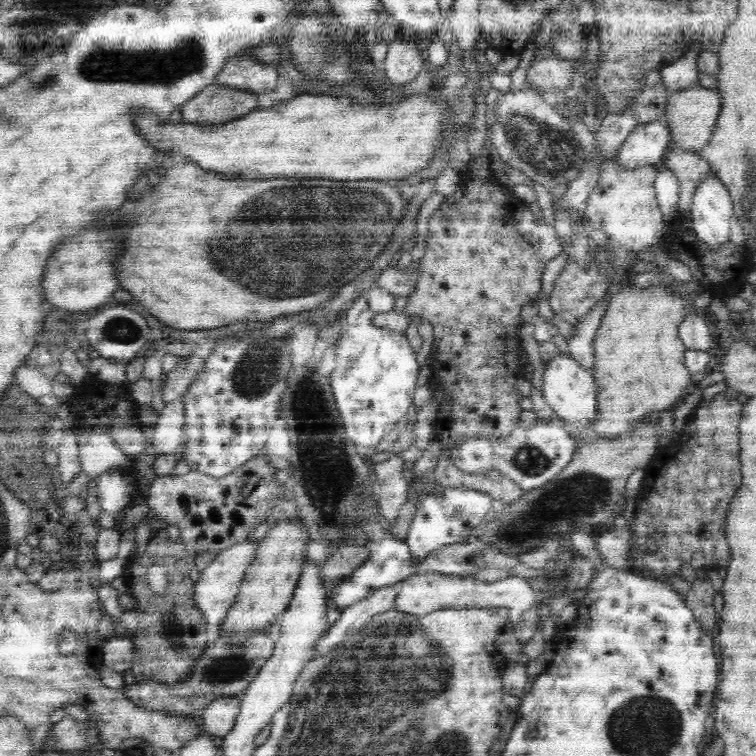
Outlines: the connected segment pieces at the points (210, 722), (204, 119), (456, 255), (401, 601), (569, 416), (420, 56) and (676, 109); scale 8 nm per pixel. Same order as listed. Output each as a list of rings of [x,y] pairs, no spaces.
[[[236,696],[222,697],[213,700],[197,715],[202,732],[209,736],[223,737],[233,729],[236,717],[240,712],[241,700]]]
[[[210,84],[194,98],[184,102],[182,122],[222,124],[260,108],[258,95],[226,85]]]
[[[473,172],[462,175],[457,191],[444,198],[438,210],[429,220],[424,256],[418,262],[418,284],[405,302],[398,305],[398,311],[404,314],[420,316],[421,320],[433,326],[433,344],[429,359],[433,362],[433,374],[429,383],[433,398],[440,410],[433,432],[441,442],[440,458],[432,481],[442,487],[465,487],[488,493],[493,500],[505,505],[518,501],[523,496],[509,476],[496,470],[488,474],[468,474],[456,468],[450,460],[449,452],[468,438],[485,434],[489,438],[505,438],[520,422],[522,395],[516,392],[516,386],[522,376],[525,351],[521,346],[520,328],[524,323],[520,319],[520,310],[526,302],[536,301],[542,288],[543,270],[551,258],[562,251],[569,250],[565,242],[558,238],[556,227],[541,225],[534,218],[528,204],[517,199],[512,187],[497,185],[494,179],[484,181]]]
[[[421,572],[412,575],[400,582],[400,592],[393,602],[396,611],[412,615],[426,615],[430,612],[441,609],[466,608],[500,608],[509,609],[507,620],[512,622],[513,628],[520,622],[521,616],[529,609],[533,608],[536,602],[543,602],[544,598],[551,594],[551,591],[544,588],[538,589],[530,585],[530,581],[525,578],[511,576],[486,584],[473,578],[445,575],[439,572]]]
[[[559,354],[545,364],[542,393],[545,401],[550,404],[557,418],[564,422],[567,430],[579,434],[581,430],[591,431],[592,422],[596,418],[598,402],[596,402],[596,381],[593,373],[580,366],[571,355]]]
[[[395,41],[388,44],[388,55],[382,64],[386,77],[394,85],[414,80],[424,70],[426,60],[421,41],[414,43]]]
[[[700,83],[694,84],[688,90],[680,90],[680,92],[670,94],[662,119],[671,131],[673,147],[682,151],[699,152],[704,146],[707,146],[716,129],[720,108],[722,108],[722,101],[720,101],[718,91],[715,88],[703,87]]]

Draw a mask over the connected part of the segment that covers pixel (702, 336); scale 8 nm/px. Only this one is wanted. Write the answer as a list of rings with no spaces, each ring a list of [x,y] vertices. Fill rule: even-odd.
[[[693,312],[680,322],[677,336],[687,350],[710,351],[715,332],[707,313]]]

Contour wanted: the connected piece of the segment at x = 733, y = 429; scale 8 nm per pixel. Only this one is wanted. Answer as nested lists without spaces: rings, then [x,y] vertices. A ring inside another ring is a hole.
[[[725,392],[710,398],[703,397],[687,419],[684,429],[674,436],[670,444],[656,452],[646,469],[641,490],[636,496],[636,511],[632,514],[630,570],[651,570],[660,576],[658,580],[665,580],[668,576],[681,576],[682,564],[690,564],[696,570],[729,565],[732,555],[725,528],[729,504],[743,487],[739,445],[739,424],[743,410],[744,405],[728,397]],[[650,536],[657,536],[658,547],[653,553],[647,554]]]

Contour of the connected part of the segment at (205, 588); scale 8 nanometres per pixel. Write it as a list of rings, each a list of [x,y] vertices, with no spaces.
[[[246,540],[236,544],[234,547],[224,549],[200,572],[199,580],[193,585],[193,601],[196,609],[204,615],[206,623],[220,626],[224,622],[224,618],[228,615],[229,609],[238,594],[244,573],[247,572],[247,568],[255,560],[258,546],[260,546],[260,542]]]

